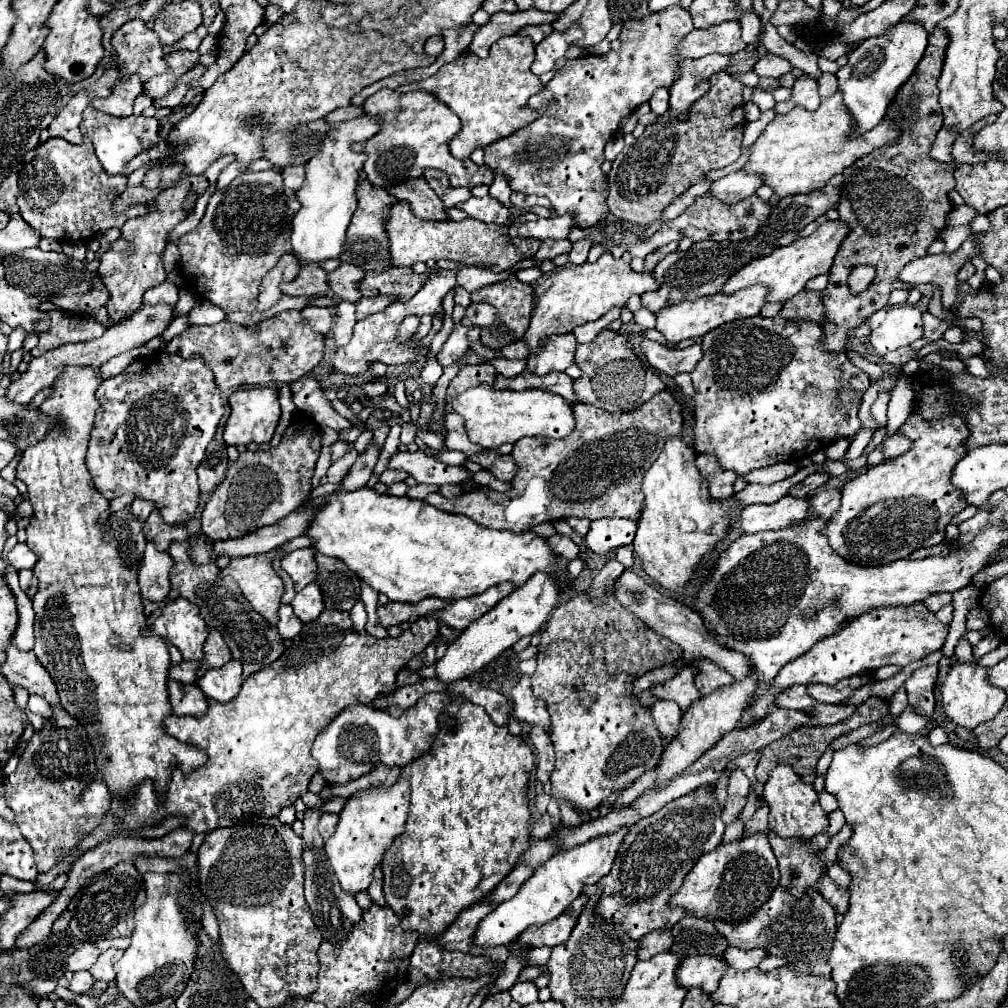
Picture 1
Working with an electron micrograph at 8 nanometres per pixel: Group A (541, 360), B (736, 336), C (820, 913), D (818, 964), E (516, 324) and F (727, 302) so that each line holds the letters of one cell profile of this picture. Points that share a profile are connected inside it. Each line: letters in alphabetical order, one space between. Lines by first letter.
A
B
C D
E
F

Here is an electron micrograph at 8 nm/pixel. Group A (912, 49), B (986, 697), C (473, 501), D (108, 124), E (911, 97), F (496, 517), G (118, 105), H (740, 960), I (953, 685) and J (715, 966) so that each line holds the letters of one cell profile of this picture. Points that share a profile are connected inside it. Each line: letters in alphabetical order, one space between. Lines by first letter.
A
B I
C F
D
E
G
H
J

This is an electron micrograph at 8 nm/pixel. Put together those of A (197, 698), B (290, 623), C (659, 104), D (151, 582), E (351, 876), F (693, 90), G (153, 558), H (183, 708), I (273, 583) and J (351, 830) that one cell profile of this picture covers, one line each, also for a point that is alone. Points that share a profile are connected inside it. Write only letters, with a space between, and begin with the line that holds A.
A H
B
C
D G
E J
F
I

